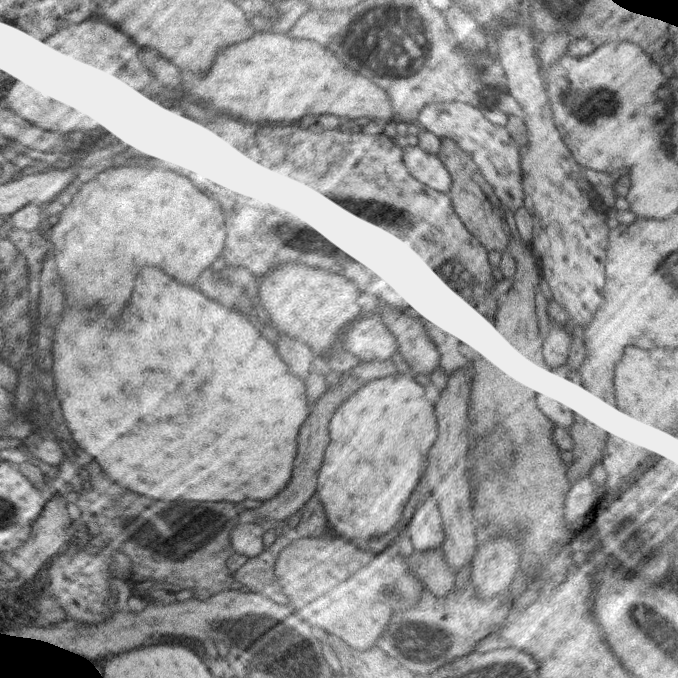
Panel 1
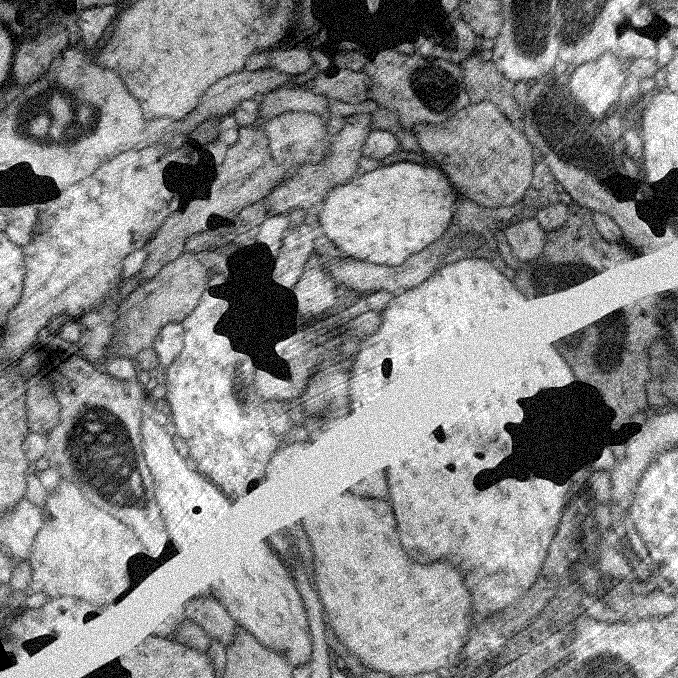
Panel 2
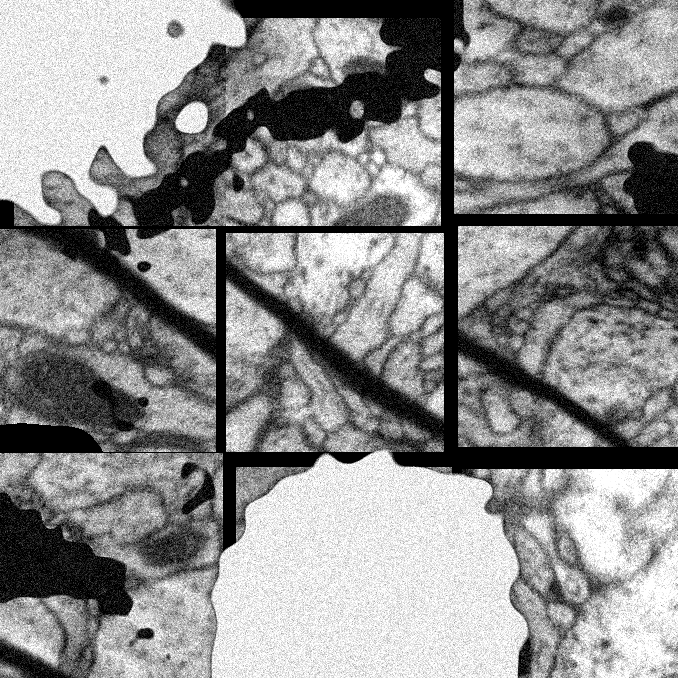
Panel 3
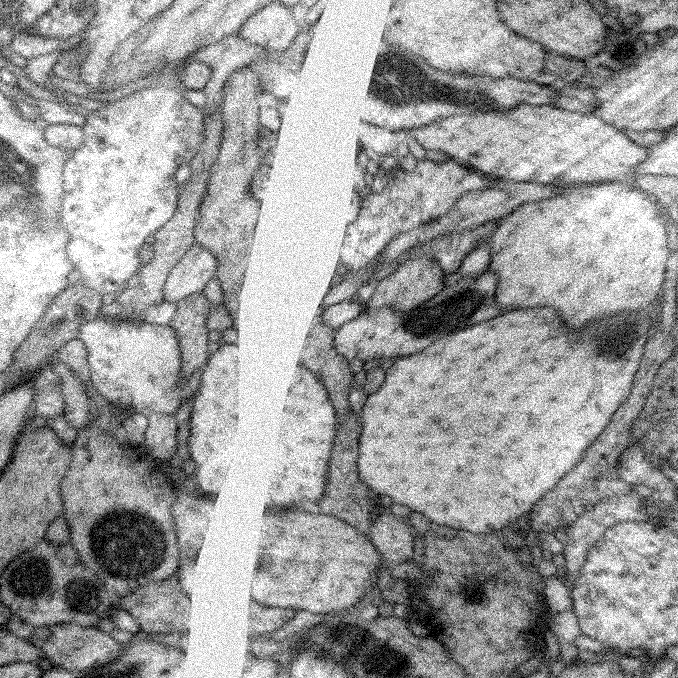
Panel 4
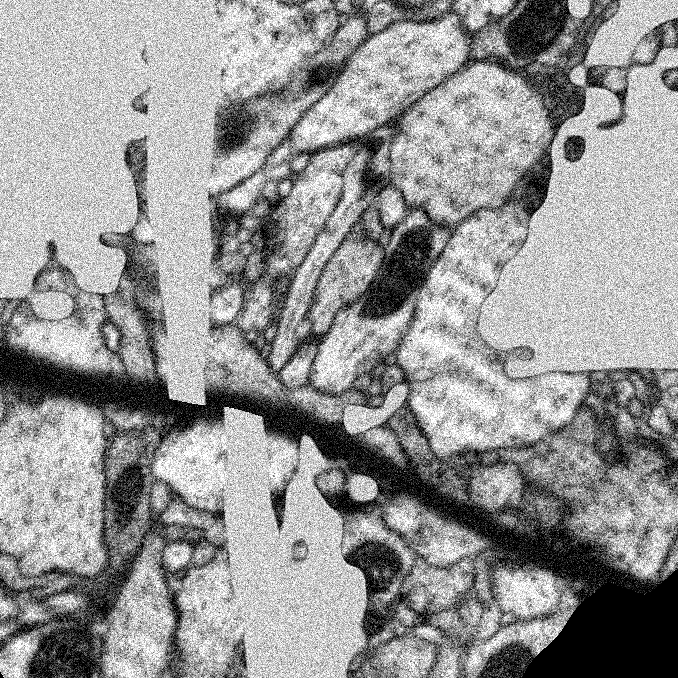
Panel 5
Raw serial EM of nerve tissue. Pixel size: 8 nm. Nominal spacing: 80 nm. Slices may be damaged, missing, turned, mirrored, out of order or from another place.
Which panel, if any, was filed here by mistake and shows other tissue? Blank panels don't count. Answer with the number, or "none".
none

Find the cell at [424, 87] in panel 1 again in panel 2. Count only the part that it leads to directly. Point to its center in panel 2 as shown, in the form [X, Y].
[101, 438]

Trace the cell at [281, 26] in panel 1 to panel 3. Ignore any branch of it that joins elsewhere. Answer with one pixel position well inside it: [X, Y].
[544, 71]

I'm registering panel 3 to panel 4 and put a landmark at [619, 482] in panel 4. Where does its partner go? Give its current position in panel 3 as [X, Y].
[599, 269]

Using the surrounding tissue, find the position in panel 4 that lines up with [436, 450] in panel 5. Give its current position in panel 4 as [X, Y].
[364, 469]

